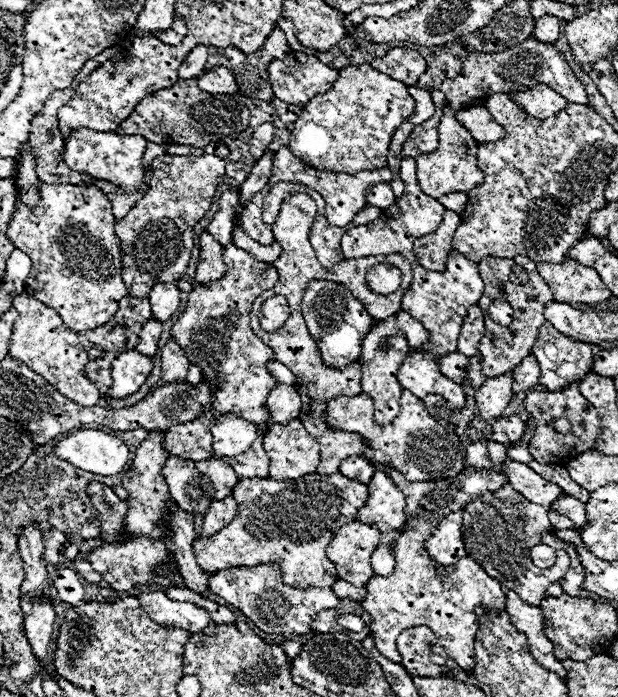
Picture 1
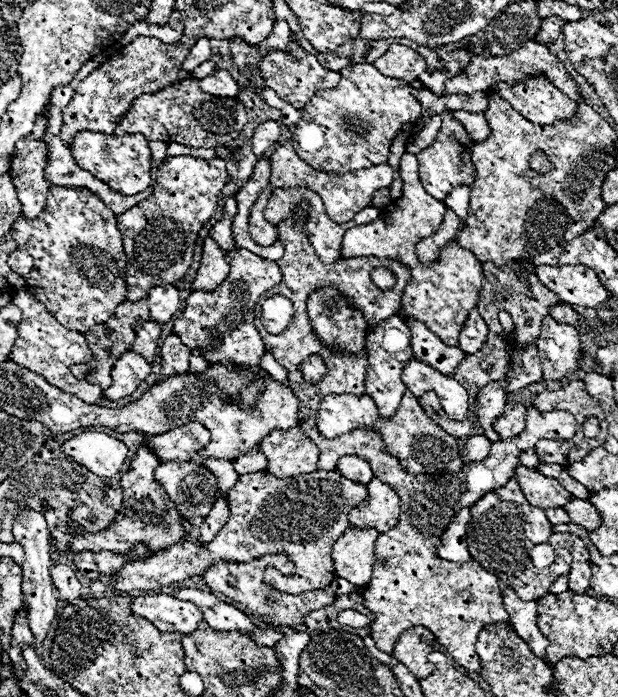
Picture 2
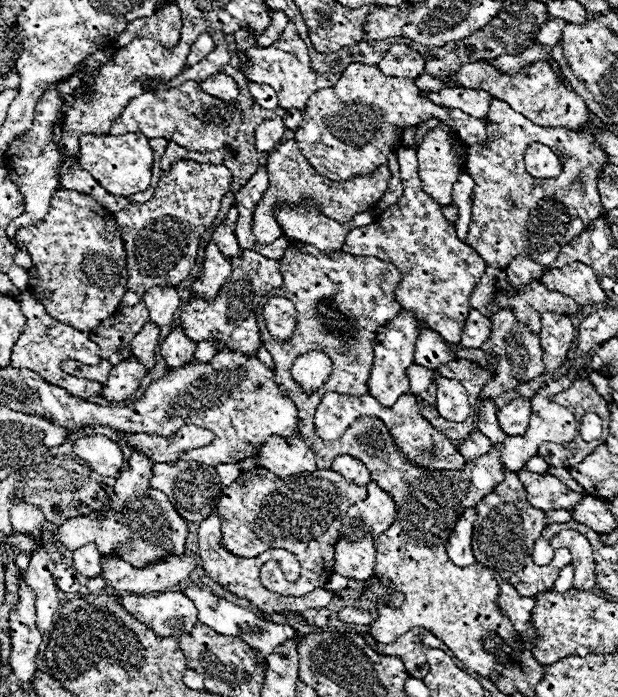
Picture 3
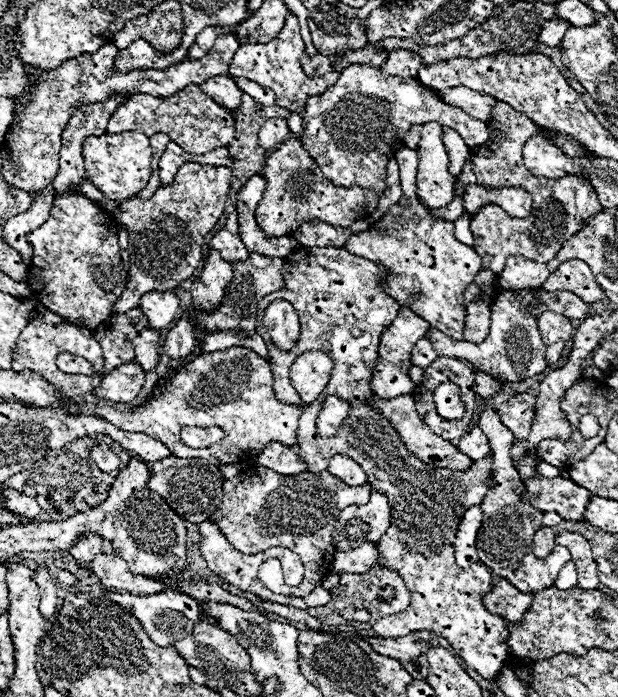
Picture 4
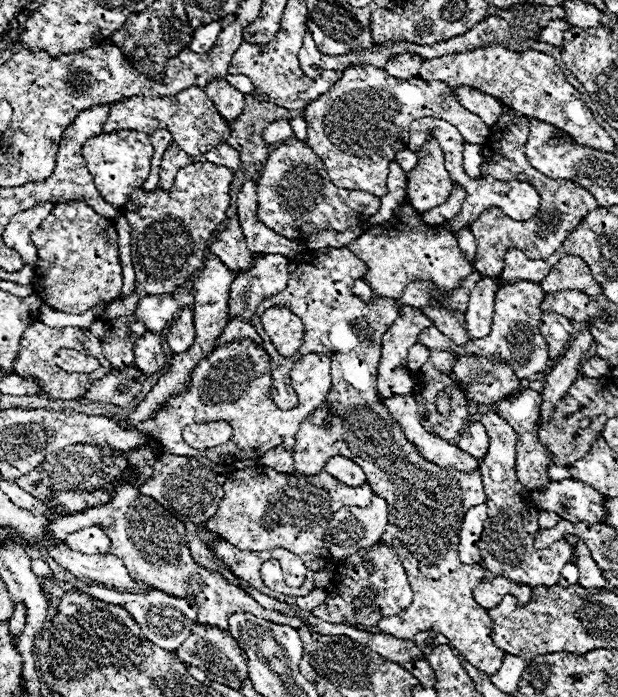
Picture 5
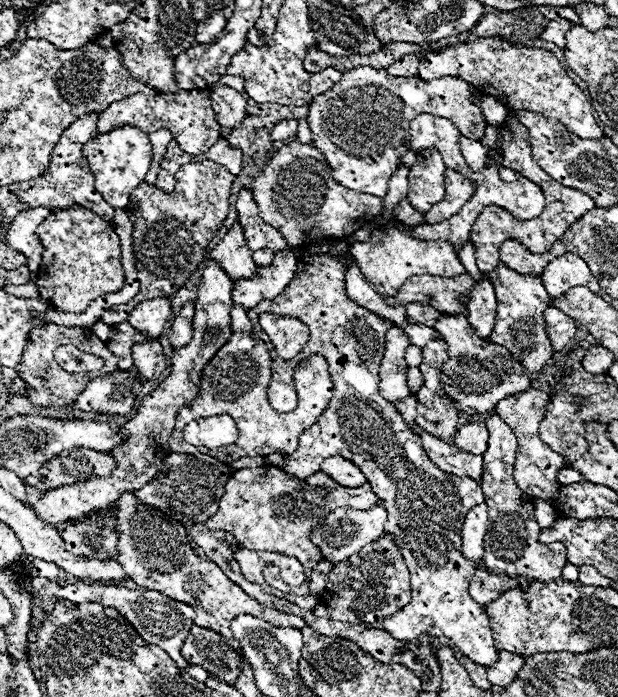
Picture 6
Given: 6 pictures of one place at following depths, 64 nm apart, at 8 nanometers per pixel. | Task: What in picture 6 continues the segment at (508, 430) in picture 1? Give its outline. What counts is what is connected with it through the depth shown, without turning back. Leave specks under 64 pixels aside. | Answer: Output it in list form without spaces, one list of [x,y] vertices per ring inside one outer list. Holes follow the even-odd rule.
[[[528,388],[524,392],[518,392],[506,400],[502,400],[496,408],[494,414],[502,416],[502,420],[506,424],[510,424],[512,432],[516,434],[518,440],[518,450],[516,450],[516,470],[514,470],[514,480],[518,484],[518,488],[522,488],[522,492],[526,492],[528,496],[534,498],[542,498],[542,500],[550,500],[550,496],[554,496],[554,492],[558,492],[560,482],[558,482],[558,472],[562,468],[568,468],[570,462],[556,454],[548,444],[544,444],[540,440],[538,434],[538,426],[546,414],[546,406],[550,404],[550,394],[544,390],[536,390],[536,388]]]

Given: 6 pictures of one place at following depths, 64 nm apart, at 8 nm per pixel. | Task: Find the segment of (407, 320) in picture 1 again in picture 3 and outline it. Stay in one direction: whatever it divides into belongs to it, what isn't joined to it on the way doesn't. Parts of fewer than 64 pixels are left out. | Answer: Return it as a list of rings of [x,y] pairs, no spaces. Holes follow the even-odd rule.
[[[424,328],[416,340],[414,362],[426,368],[438,368],[440,364],[450,360],[456,360],[456,358],[448,352],[448,346],[444,344],[444,340],[440,340],[440,336],[430,328]]]

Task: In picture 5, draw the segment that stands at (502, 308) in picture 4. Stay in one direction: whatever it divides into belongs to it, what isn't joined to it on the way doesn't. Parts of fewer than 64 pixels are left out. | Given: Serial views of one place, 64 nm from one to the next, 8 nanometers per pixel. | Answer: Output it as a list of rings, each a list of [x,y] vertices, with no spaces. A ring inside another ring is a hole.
[[[518,282],[518,284],[500,284],[498,292],[496,292],[496,306],[494,306],[494,326],[490,336],[486,336],[486,340],[472,340],[466,346],[456,346],[452,344],[442,332],[438,332],[434,326],[422,330],[418,334],[418,342],[424,344],[426,348],[442,348],[454,354],[466,354],[466,352],[474,352],[474,354],[492,354],[498,356],[502,360],[506,360],[518,378],[526,380],[532,374],[542,372],[548,366],[548,344],[544,340],[544,336],[540,334],[540,304],[544,300],[546,292],[542,290],[540,284],[534,282]]]

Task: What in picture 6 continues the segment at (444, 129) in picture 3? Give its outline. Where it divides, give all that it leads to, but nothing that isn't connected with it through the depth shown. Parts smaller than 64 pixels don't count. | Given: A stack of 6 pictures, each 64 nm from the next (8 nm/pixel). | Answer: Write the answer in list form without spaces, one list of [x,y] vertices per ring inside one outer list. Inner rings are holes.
[[[438,150],[418,152],[418,160],[410,168],[410,192],[408,202],[414,210],[426,214],[436,202],[444,198],[444,162]]]

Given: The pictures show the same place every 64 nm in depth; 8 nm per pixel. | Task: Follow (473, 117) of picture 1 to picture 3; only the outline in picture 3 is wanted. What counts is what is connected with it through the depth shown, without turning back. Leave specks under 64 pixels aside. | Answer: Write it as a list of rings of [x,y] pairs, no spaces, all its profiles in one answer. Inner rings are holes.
[[[438,108],[438,120],[442,120],[442,124],[450,124],[466,146],[482,144],[486,140],[486,122],[480,118],[470,118],[462,110]]]

